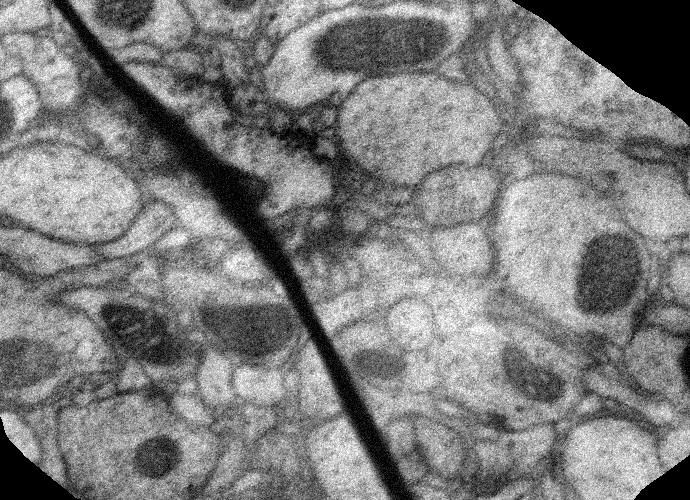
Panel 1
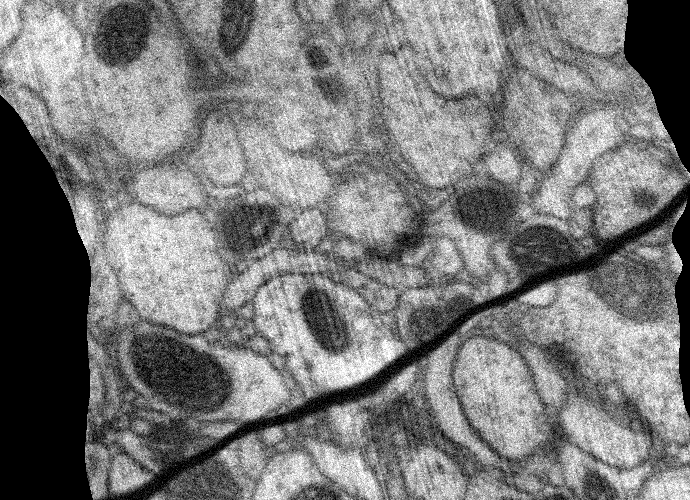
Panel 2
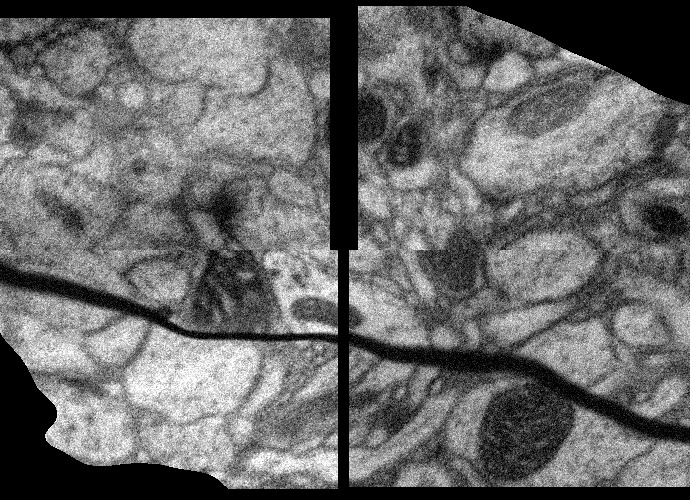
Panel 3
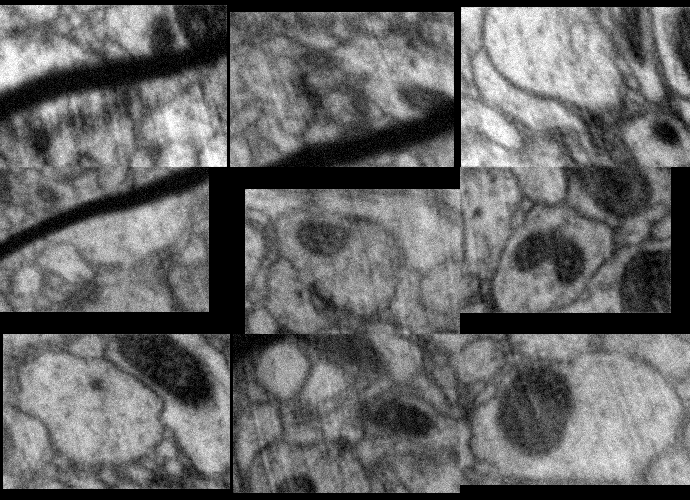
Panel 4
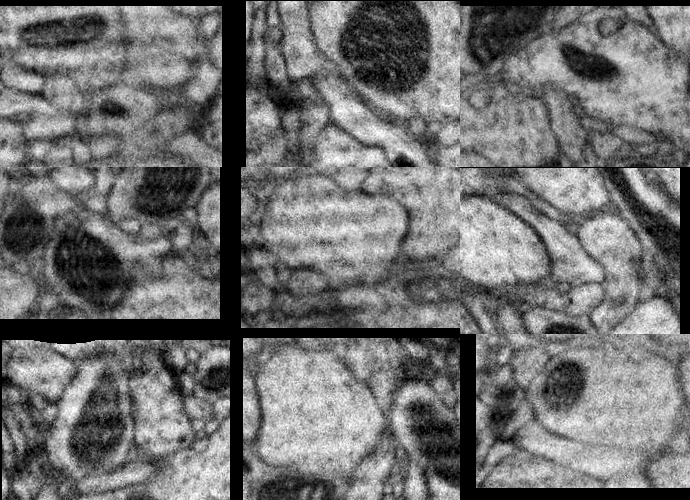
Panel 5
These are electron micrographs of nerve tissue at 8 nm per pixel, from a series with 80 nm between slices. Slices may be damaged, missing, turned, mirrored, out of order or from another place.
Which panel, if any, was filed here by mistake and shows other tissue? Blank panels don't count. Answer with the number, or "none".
none

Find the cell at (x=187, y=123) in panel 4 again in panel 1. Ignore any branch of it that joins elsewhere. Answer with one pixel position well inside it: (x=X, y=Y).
(x=46, y=65)

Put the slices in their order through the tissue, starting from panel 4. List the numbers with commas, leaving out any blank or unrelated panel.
4, 1, 2, 5, 3

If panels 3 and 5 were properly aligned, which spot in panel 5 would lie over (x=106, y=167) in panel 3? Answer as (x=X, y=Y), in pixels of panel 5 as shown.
(x=75, y=88)

